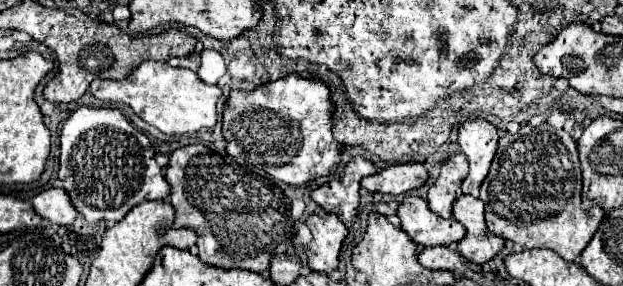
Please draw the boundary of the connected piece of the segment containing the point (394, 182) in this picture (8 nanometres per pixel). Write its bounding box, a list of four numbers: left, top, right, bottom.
[362,162,428,194]

